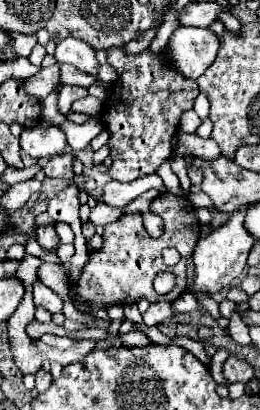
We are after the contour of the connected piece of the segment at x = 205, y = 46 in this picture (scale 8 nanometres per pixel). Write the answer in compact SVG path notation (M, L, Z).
M179 26L163 48L163 64L189 80L197 80L215 60L219 40L209 28Z

